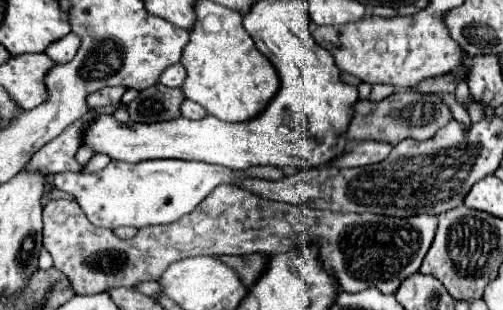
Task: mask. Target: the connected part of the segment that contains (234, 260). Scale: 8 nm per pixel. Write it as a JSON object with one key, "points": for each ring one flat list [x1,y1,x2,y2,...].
{"points":[[254,253,254,255,232,255,232,257,218,257,220,261,224,261,226,265,230,265,232,269,236,269,236,273,242,277,242,283,250,289,258,277,264,273,264,259,266,263,270,261,268,255,260,255,260,253]]}

